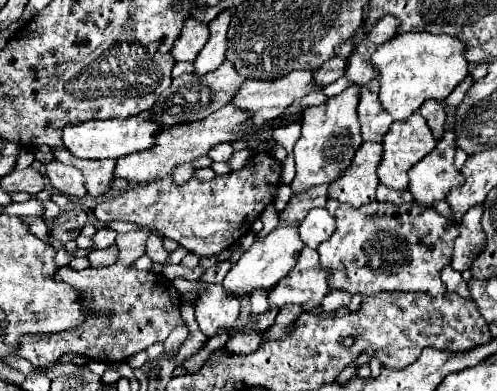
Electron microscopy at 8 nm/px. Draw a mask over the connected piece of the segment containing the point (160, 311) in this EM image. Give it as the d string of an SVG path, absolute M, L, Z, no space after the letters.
M130 230L116 236L118 262L104 268L74 270L70 266L58 268L56 280L68 282L82 294L82 306L88 308L86 320L72 330L58 332L54 336L26 336L18 344L18 356L30 360L34 366L46 366L56 362L62 354L74 352L98 362L124 362L130 356L146 350L154 342L164 342L170 330L182 322L180 318L180 296L172 282L152 270L136 270L132 264L146 250L148 232Z

